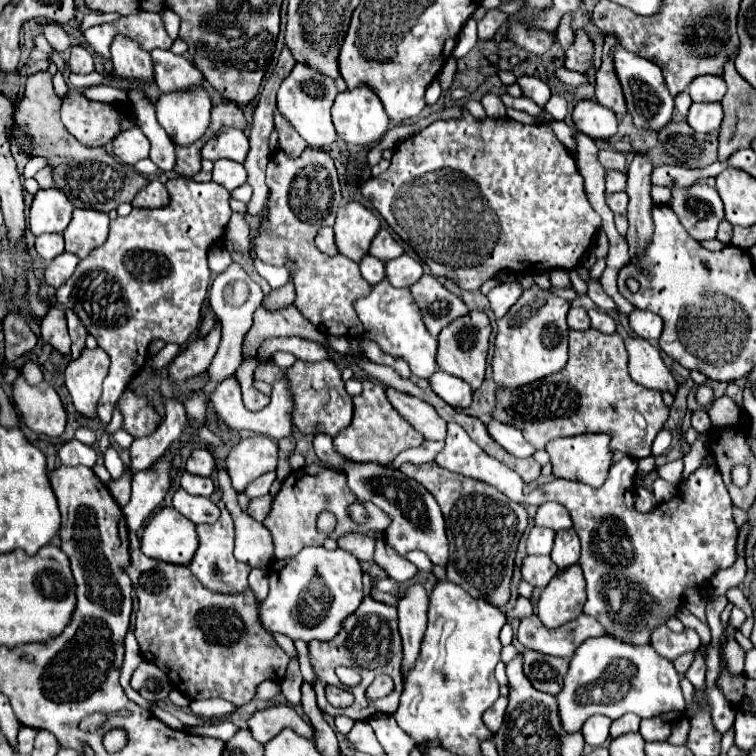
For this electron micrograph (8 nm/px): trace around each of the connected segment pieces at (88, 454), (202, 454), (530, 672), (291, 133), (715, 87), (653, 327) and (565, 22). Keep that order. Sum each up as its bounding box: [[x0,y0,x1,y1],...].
[[58,439,98,467],[186,449,214,477],[522,649,570,695],[274,109,306,155],[688,75,726,103],[630,309,662,341],[556,13,572,49]]

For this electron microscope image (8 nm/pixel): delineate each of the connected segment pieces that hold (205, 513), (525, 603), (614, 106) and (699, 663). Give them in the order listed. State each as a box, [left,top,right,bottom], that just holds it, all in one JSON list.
[[172,489,220,523],[507,596,533,619],[596,35,626,117],[686,653,704,691]]

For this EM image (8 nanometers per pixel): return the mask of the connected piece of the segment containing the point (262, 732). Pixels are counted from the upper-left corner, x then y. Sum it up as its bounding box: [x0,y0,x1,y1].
[248,705,314,743]

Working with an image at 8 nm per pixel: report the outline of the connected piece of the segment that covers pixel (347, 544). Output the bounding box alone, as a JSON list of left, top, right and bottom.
[338,535,374,561]

